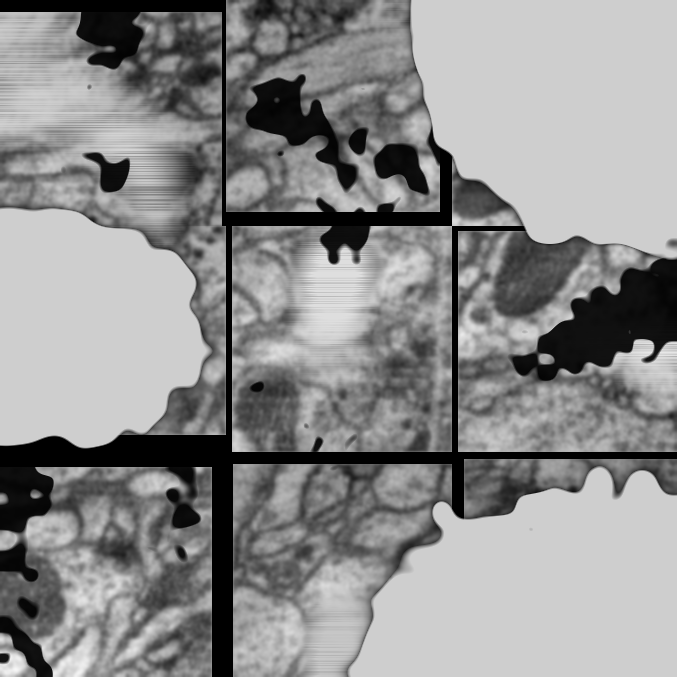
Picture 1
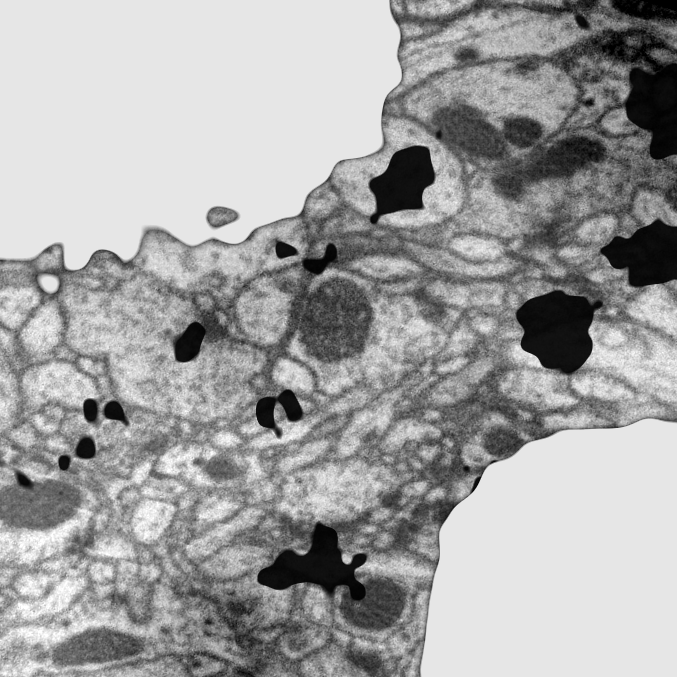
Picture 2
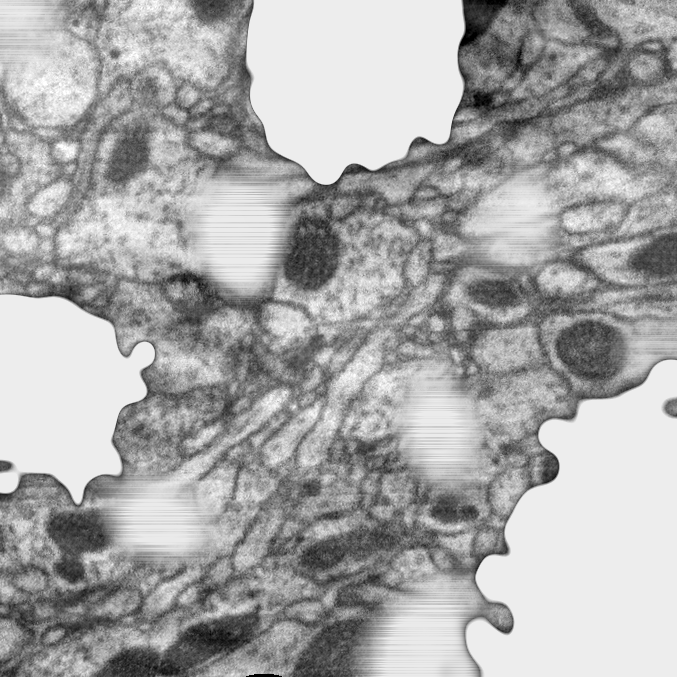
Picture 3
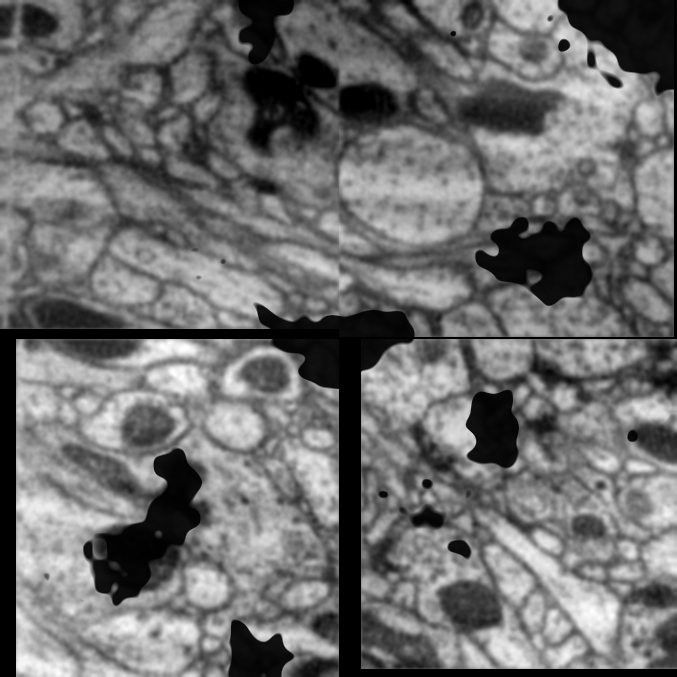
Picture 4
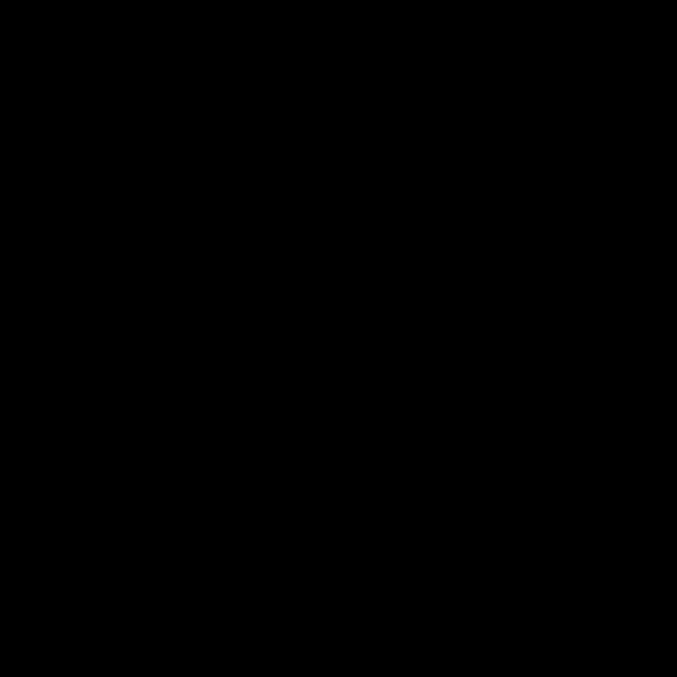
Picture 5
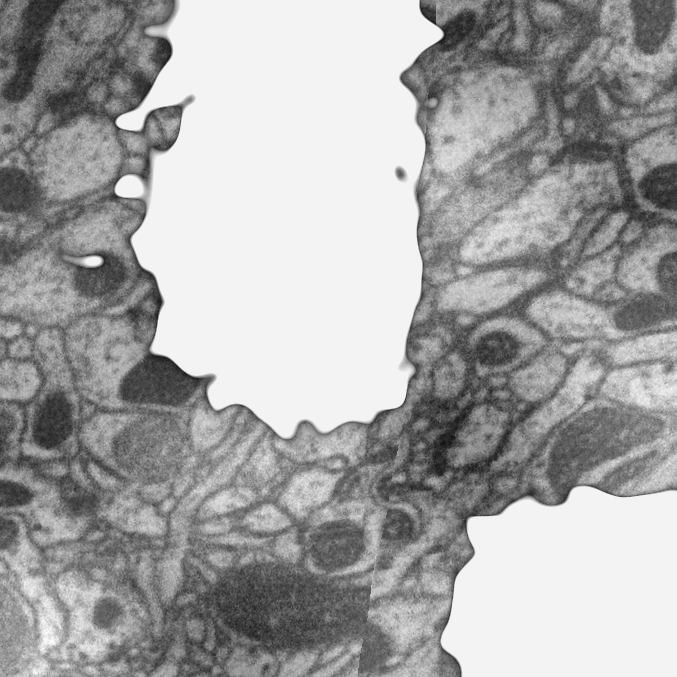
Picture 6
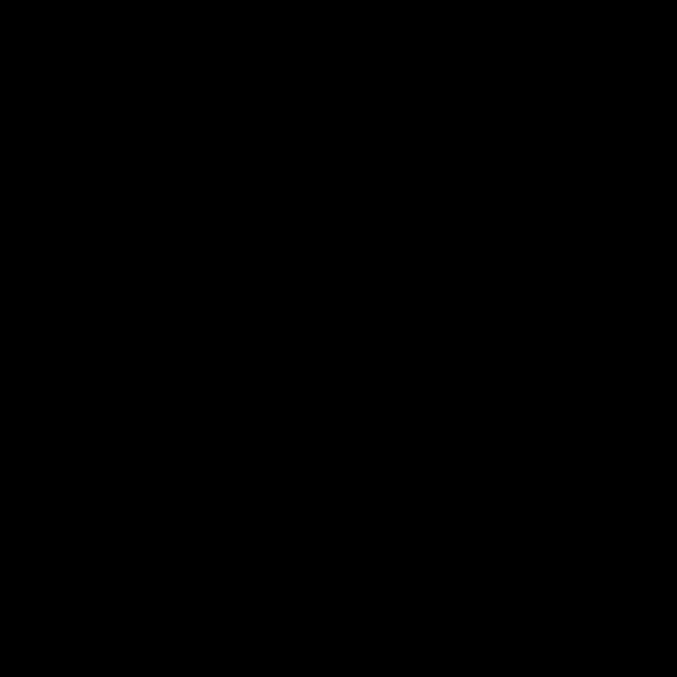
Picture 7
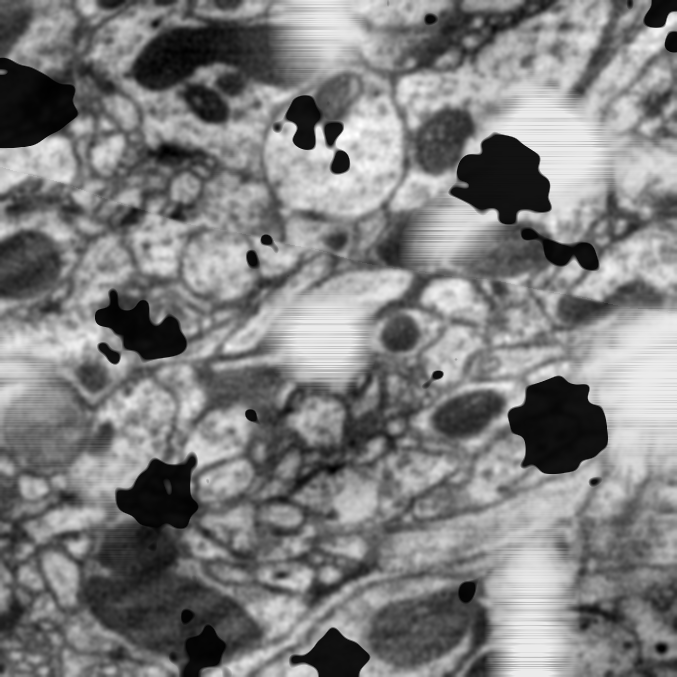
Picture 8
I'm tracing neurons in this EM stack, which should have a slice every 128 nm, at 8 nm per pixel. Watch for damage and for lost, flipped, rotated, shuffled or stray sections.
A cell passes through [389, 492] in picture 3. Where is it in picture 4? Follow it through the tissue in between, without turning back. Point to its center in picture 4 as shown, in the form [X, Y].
[299, 597]

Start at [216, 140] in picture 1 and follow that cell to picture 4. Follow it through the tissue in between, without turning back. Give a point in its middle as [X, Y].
[208, 587]

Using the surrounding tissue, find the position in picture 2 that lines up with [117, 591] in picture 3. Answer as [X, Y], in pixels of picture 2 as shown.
[31, 568]

